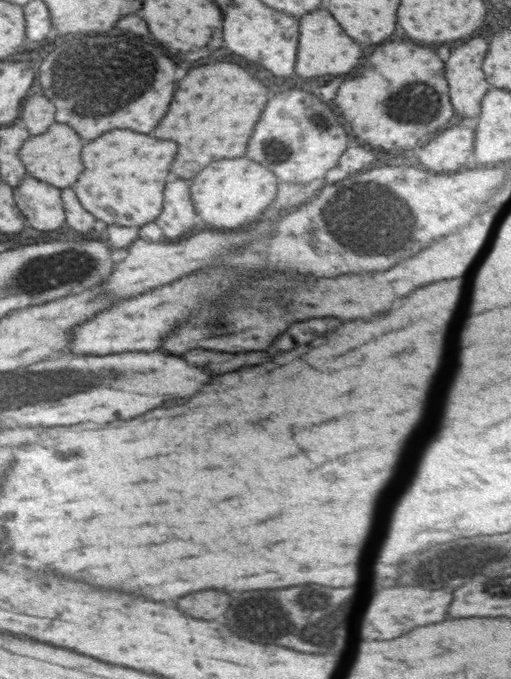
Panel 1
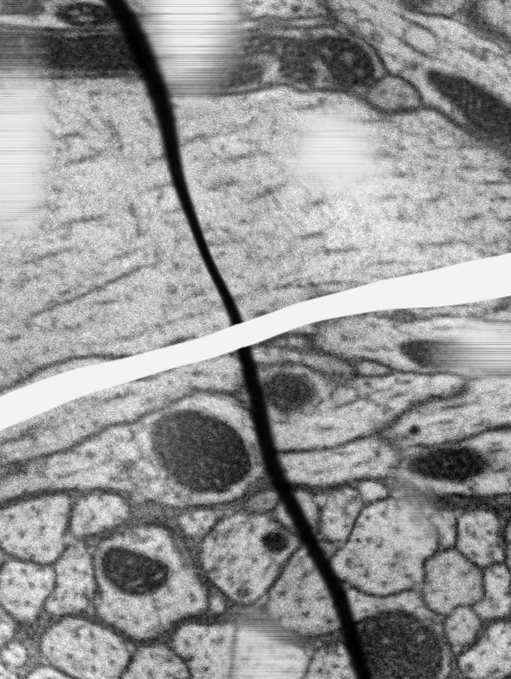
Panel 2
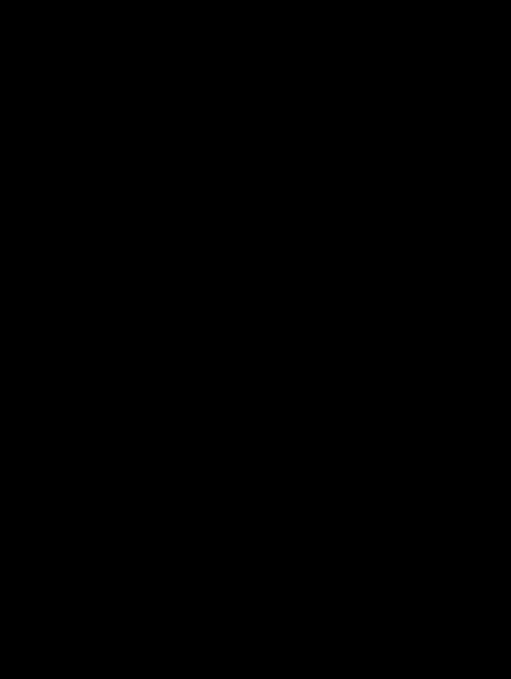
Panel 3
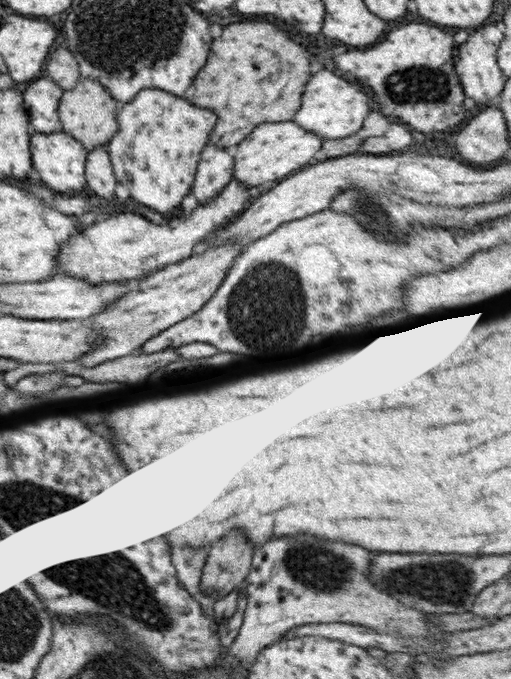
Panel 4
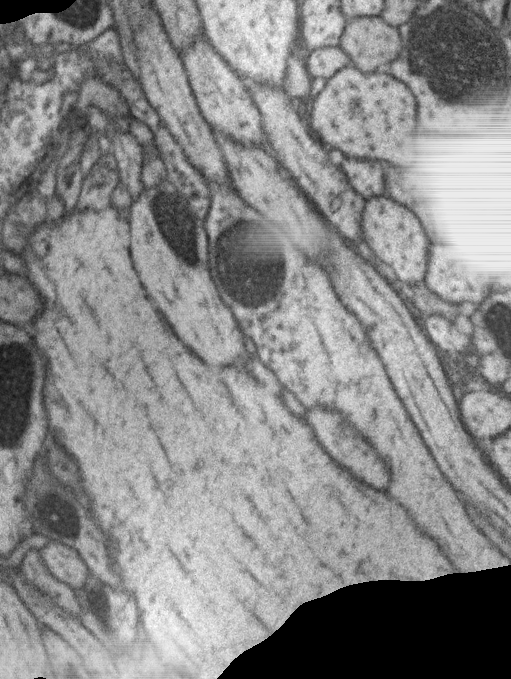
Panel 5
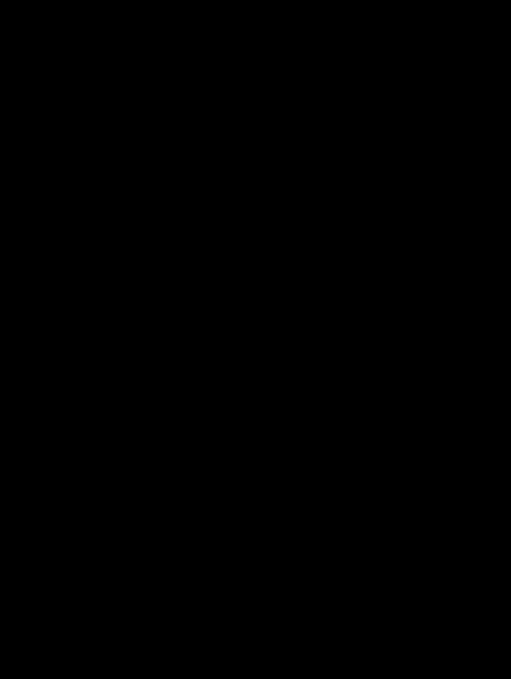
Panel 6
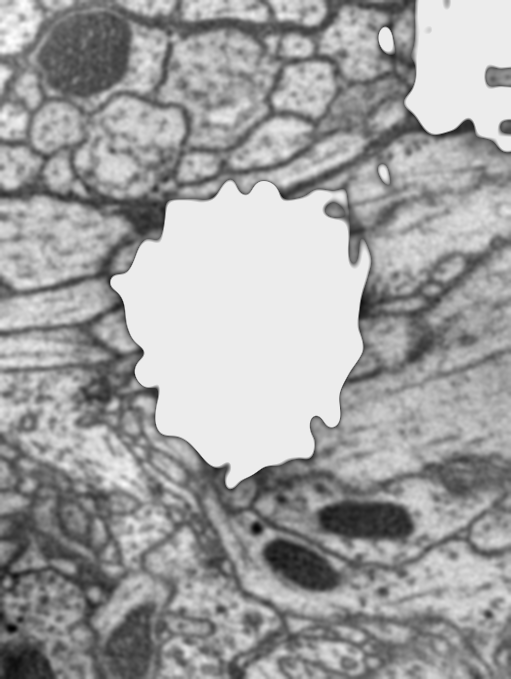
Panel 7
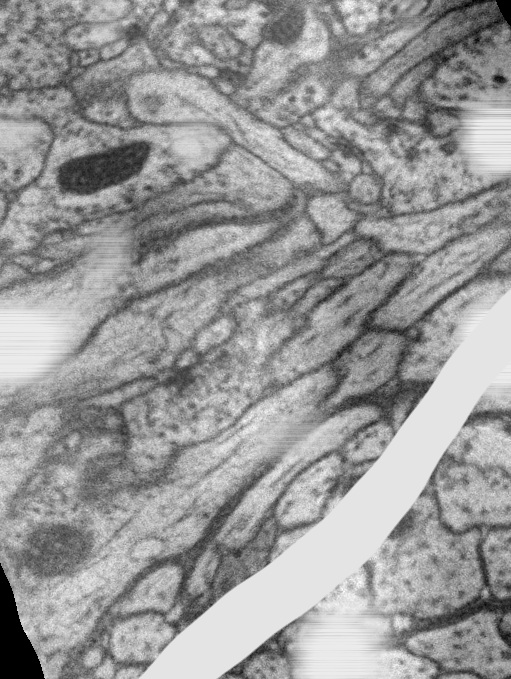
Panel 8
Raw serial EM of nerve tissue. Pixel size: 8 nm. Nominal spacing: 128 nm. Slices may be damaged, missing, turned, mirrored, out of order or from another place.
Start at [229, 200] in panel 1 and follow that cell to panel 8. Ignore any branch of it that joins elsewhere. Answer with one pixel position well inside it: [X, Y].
[301, 501]

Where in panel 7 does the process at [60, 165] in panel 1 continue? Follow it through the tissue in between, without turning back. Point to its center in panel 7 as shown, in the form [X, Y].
[56, 124]

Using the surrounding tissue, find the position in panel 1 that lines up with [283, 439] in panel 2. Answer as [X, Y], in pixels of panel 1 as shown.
[257, 268]

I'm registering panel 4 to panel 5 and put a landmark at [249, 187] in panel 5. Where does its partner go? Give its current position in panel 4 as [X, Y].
[205, 292]

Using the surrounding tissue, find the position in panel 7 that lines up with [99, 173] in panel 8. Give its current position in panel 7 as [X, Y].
[376, 515]

